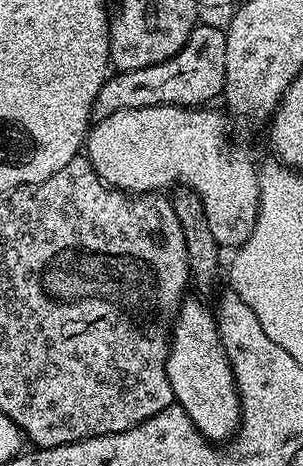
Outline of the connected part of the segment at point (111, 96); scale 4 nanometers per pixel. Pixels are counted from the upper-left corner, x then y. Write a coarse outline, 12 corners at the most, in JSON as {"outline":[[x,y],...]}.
{"outline":[[196,25],[157,65],[108,74],[92,124],[223,94],[226,30]]}

